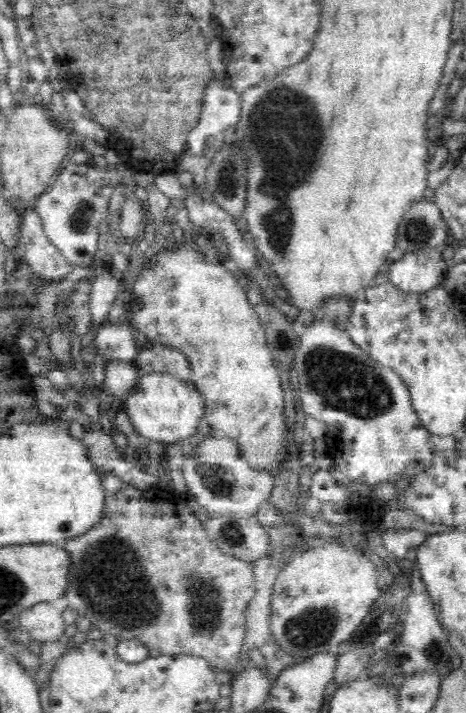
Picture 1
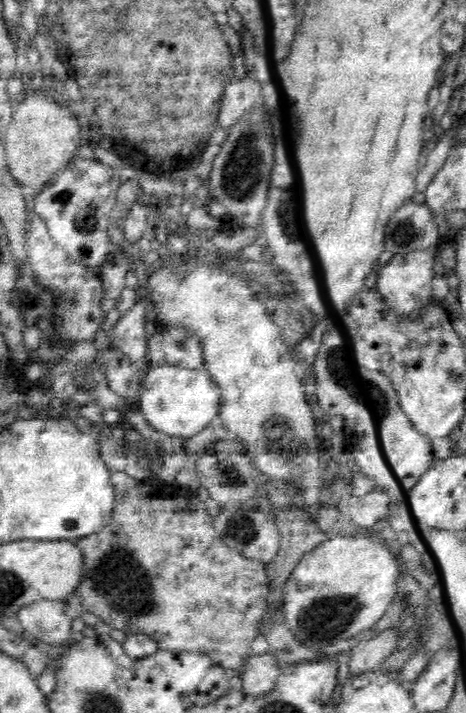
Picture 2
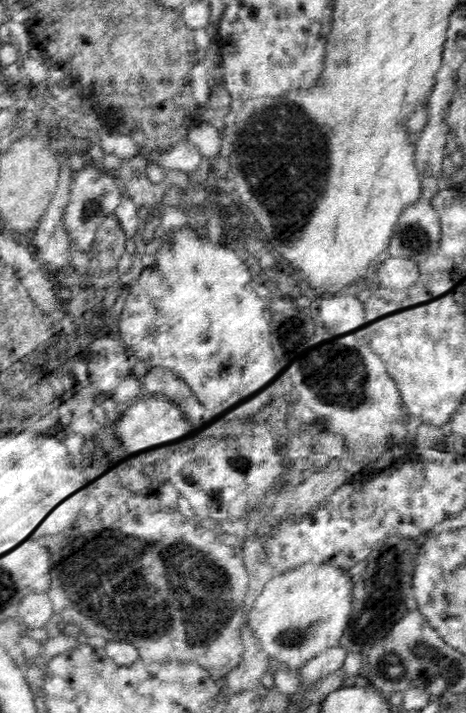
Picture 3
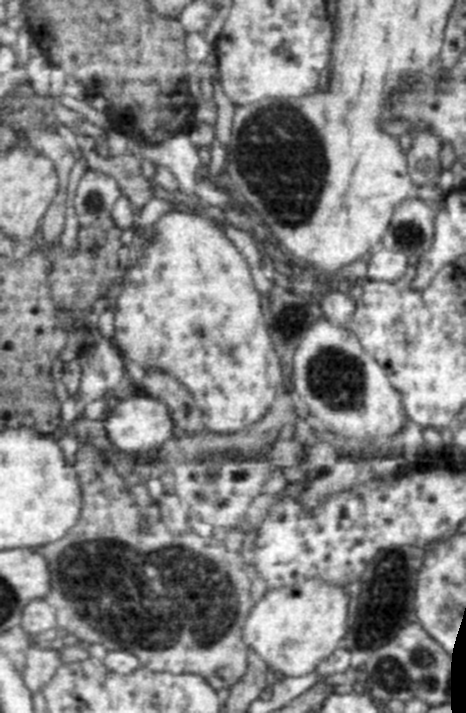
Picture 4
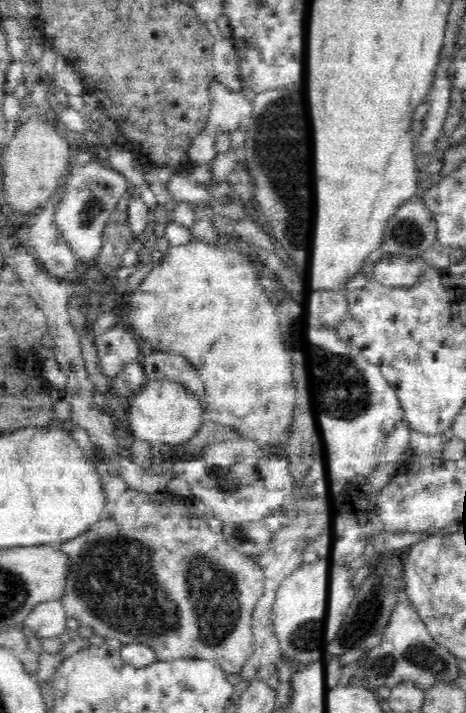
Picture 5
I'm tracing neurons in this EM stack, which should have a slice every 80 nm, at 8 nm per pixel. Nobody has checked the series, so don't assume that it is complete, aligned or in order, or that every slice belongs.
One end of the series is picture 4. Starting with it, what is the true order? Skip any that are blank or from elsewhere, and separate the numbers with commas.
4, 3, 5, 1, 2

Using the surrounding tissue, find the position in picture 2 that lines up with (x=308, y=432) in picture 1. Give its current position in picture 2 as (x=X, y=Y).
(x=322, y=428)

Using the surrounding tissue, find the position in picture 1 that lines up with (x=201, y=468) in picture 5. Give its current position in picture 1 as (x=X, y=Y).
(x=192, y=468)

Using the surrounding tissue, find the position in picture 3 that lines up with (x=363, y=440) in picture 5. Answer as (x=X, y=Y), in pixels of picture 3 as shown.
(x=371, y=432)

